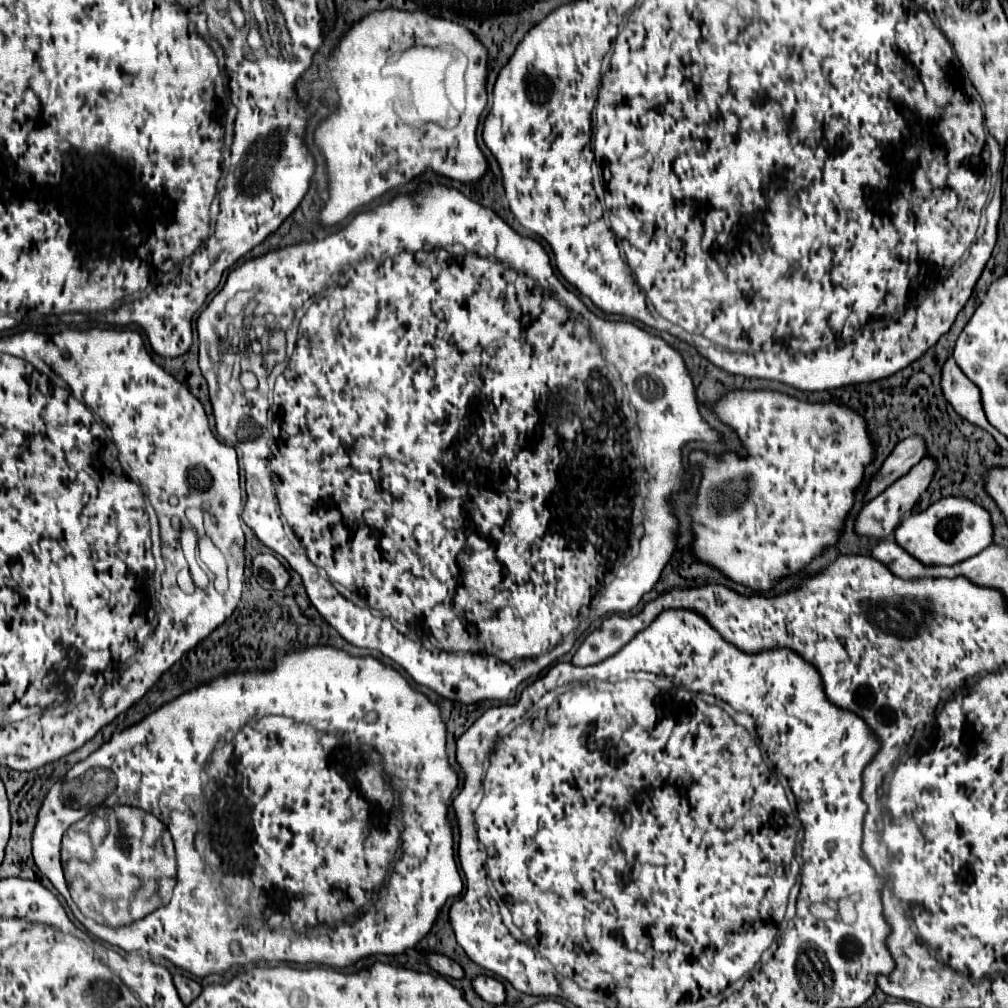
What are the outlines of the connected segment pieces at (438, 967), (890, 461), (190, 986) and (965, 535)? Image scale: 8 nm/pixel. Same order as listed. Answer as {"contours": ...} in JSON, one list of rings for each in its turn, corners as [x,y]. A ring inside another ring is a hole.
{"contours":[[[[430,954],[430,956],[428,956],[428,962],[430,962],[430,966],[432,966],[436,972],[440,972],[442,976],[458,978],[458,980],[464,978],[462,966],[460,966],[458,962],[454,962],[454,960],[442,956],[442,954]]],[[[910,436],[910,438],[904,438],[902,442],[898,442],[894,452],[886,458],[884,466],[880,468],[880,472],[872,478],[868,494],[866,494],[866,502],[872,500],[874,496],[878,496],[880,492],[884,492],[900,476],[908,474],[908,470],[914,464],[918,464],[924,456],[926,456],[926,442],[922,436]]],[[[174,974],[174,986],[176,986],[176,990],[178,990],[180,1000],[184,1002],[184,1006],[188,1006],[190,1002],[194,1002],[200,996],[200,992],[202,992],[202,986],[198,982],[194,982],[192,978],[186,978],[182,974]]],[[[948,496],[938,502],[934,502],[930,508],[912,514],[900,522],[896,528],[894,538],[912,552],[912,556],[918,556],[918,560],[924,560],[924,564],[956,564],[960,560],[966,560],[970,556],[976,556],[986,546],[992,544],[992,520],[990,512],[976,502],[968,498],[956,498]]]]}

